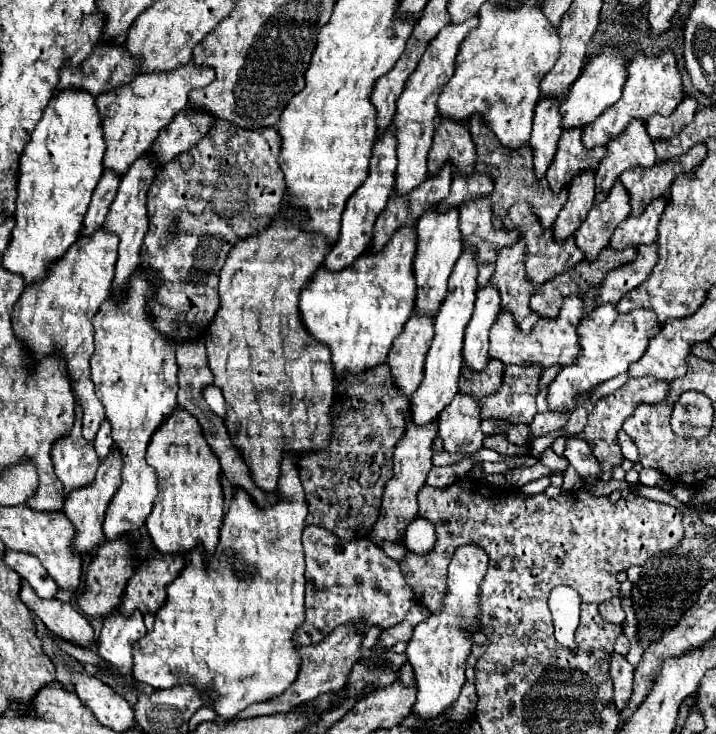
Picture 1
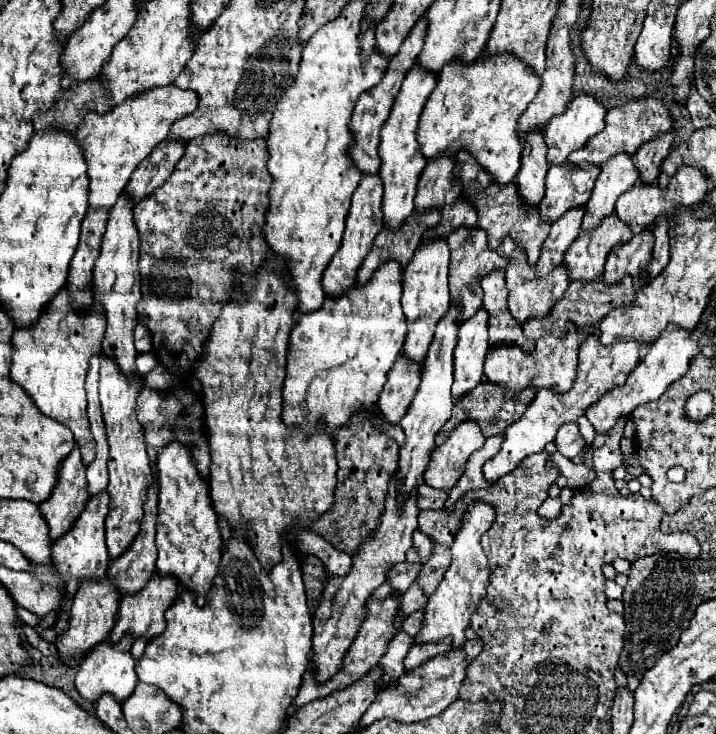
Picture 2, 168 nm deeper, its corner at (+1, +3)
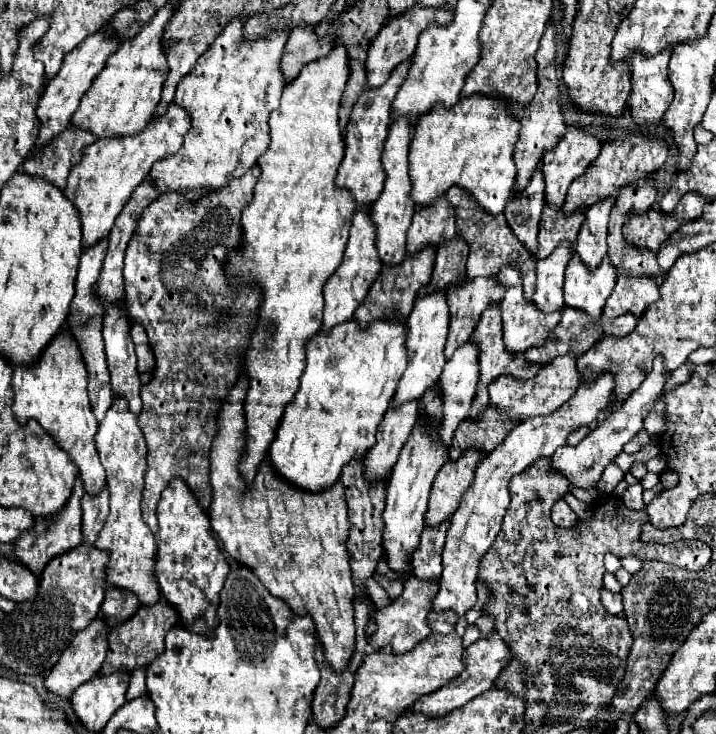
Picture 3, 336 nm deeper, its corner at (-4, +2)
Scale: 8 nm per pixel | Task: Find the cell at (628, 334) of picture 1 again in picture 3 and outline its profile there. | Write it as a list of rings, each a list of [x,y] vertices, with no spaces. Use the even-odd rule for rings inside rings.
[[[607,370],[595,376],[595,380],[581,380],[577,392],[559,410],[547,416],[531,416],[527,420],[521,420],[521,424],[515,430],[511,430],[511,434],[507,434],[507,438],[491,454],[485,454],[479,460],[475,468],[475,480],[463,494],[463,500],[457,512],[453,514],[451,528],[447,530],[447,540],[443,548],[443,574],[439,580],[439,592],[433,598],[433,612],[453,610],[457,616],[465,616],[467,610],[475,606],[477,602],[475,582],[479,562],[493,544],[497,532],[501,530],[501,522],[509,506],[507,484],[511,476],[523,472],[537,458],[551,456],[559,446],[565,444],[569,432],[573,432],[577,426],[589,426],[597,422],[599,416],[607,410],[613,390],[615,376]]]

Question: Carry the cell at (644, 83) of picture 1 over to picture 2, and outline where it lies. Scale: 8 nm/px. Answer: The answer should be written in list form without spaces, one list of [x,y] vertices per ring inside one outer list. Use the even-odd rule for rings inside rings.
[[[654,93],[648,99],[628,101],[628,105],[610,109],[610,113],[606,115],[604,131],[598,133],[594,139],[590,139],[584,149],[578,149],[578,151],[570,153],[568,163],[574,165],[574,167],[580,165],[580,163],[602,165],[604,161],[608,161],[610,157],[614,157],[618,153],[632,153],[634,155],[640,149],[640,145],[654,139],[658,133],[668,133],[670,129],[672,129],[672,119],[668,115],[668,109],[664,107],[664,101],[662,101],[660,93]]]

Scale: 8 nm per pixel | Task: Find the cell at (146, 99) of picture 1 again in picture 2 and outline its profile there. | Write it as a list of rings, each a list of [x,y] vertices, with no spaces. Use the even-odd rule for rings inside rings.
[[[168,85],[138,93],[136,97],[126,99],[122,105],[114,107],[104,115],[88,113],[84,123],[74,133],[74,139],[78,141],[78,147],[82,149],[88,165],[90,177],[88,207],[110,211],[110,207],[124,191],[126,183],[130,181],[130,175],[140,165],[140,161],[144,161],[150,155],[150,151],[154,151],[154,147],[168,137],[170,125],[174,121],[194,113],[196,107],[198,95],[194,95],[194,91],[184,91]]]

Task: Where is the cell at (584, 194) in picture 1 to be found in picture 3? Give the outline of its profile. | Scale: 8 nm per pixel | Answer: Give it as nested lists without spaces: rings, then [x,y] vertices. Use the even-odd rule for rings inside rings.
[[[563,240],[547,258],[537,262],[537,290],[533,302],[539,310],[551,312],[563,306],[563,272],[571,256],[571,242]]]

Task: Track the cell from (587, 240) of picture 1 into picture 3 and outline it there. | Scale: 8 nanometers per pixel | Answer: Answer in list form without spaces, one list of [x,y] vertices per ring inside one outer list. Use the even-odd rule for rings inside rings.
[[[575,254],[565,270],[565,304],[585,310],[593,322],[597,322],[615,282],[617,268],[611,264],[609,256],[605,256],[595,270],[589,270],[587,264]]]

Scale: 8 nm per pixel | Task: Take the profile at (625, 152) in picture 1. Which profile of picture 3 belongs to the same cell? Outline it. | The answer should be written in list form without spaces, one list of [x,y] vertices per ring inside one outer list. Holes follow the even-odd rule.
[[[607,196],[595,202],[591,210],[585,212],[585,222],[575,240],[575,252],[591,268],[595,268],[607,254],[607,222],[613,204],[615,196]]]

